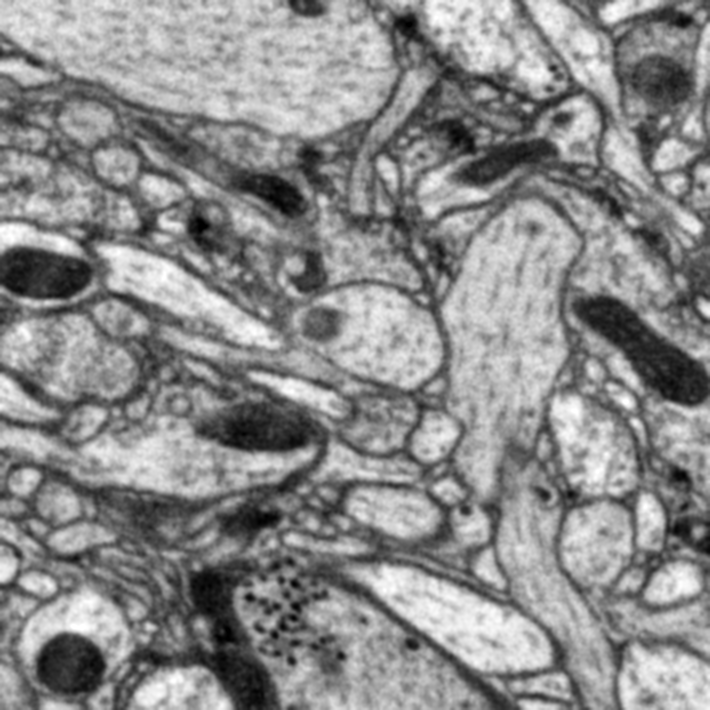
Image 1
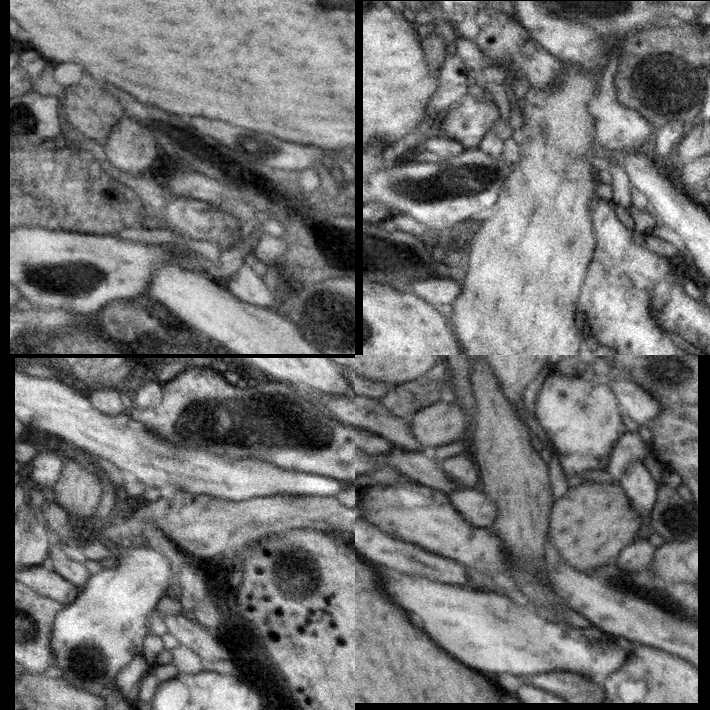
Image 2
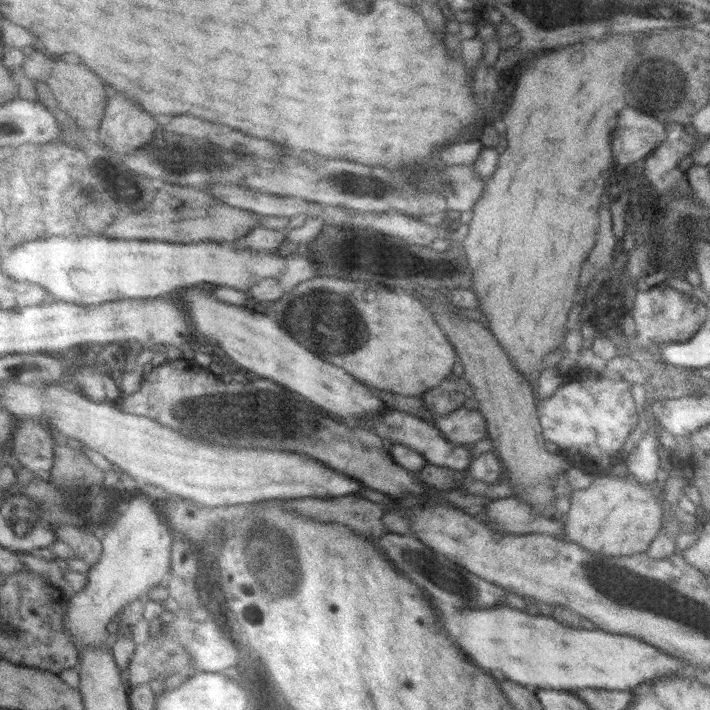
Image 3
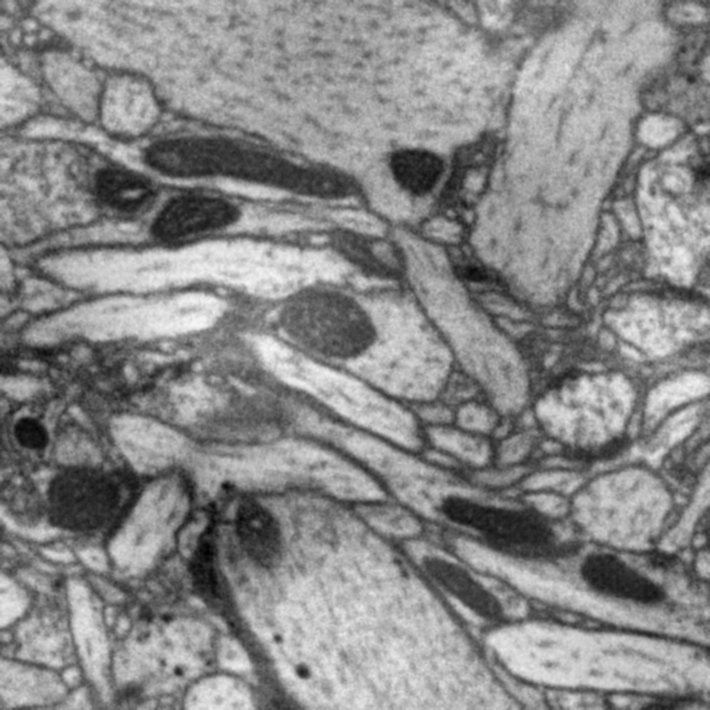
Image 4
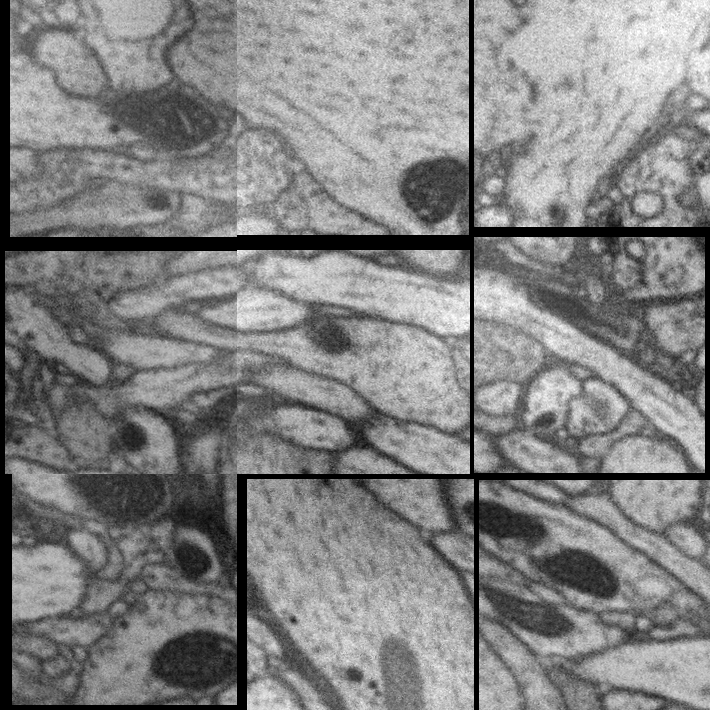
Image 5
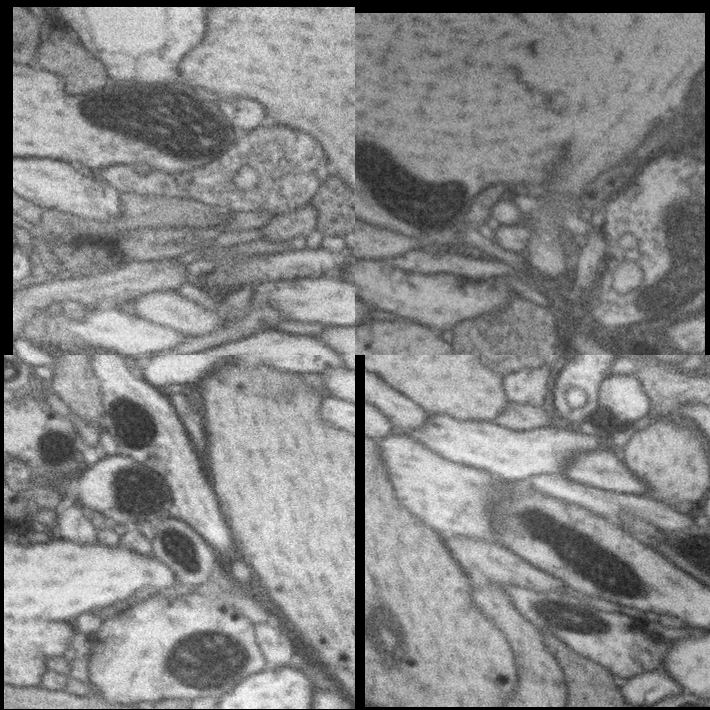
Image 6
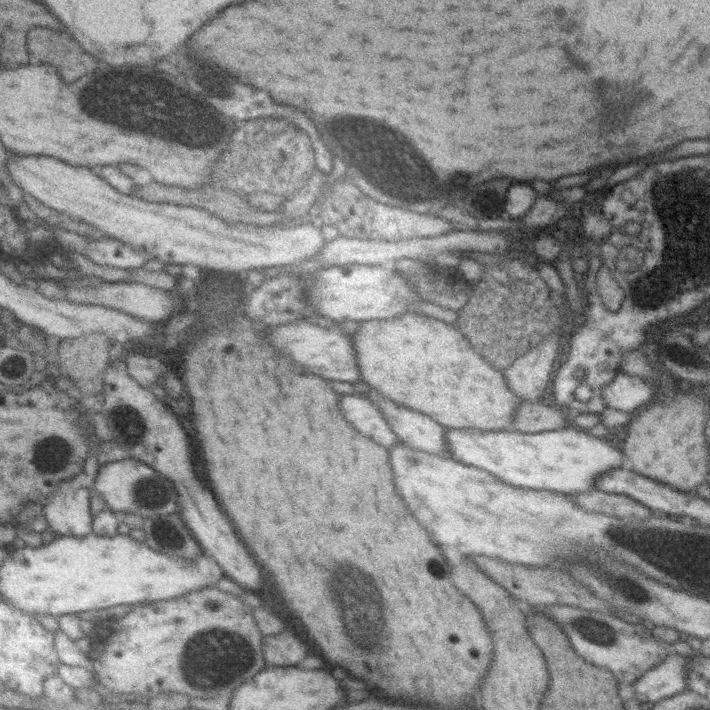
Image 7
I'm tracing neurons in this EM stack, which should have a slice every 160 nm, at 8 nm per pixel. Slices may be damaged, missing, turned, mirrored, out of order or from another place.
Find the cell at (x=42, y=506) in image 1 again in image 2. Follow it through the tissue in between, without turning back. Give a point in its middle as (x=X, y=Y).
(x=77, y=492)

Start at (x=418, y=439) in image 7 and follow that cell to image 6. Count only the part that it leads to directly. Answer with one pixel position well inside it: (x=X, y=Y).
(x=344, y=383)

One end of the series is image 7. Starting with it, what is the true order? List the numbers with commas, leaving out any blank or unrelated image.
7, 6, 5, 4, 3, 2, 1

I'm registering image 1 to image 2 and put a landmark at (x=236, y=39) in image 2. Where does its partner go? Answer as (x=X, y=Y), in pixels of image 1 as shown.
(x=226, y=40)

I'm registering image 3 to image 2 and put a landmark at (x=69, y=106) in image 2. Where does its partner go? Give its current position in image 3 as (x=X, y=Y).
(x=59, y=107)

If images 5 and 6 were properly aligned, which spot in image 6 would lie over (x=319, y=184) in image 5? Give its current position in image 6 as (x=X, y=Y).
(x=335, y=193)

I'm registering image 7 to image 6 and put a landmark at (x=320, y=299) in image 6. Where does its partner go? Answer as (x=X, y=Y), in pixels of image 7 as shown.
(x=308, y=292)

